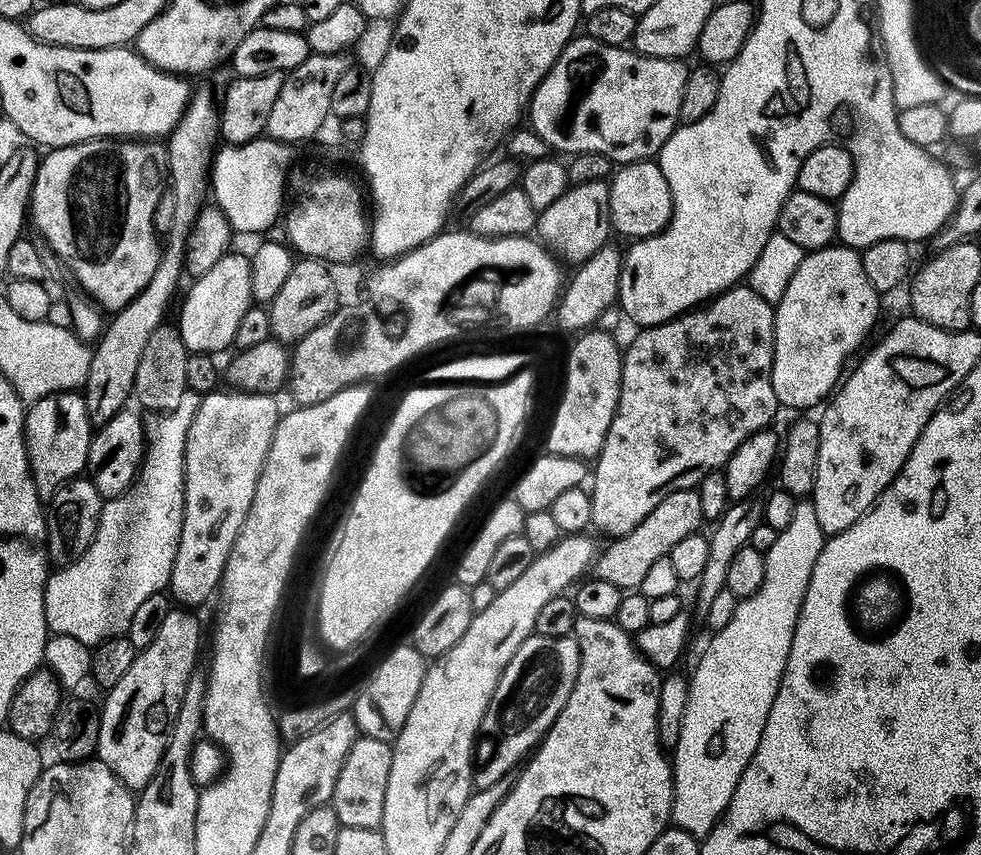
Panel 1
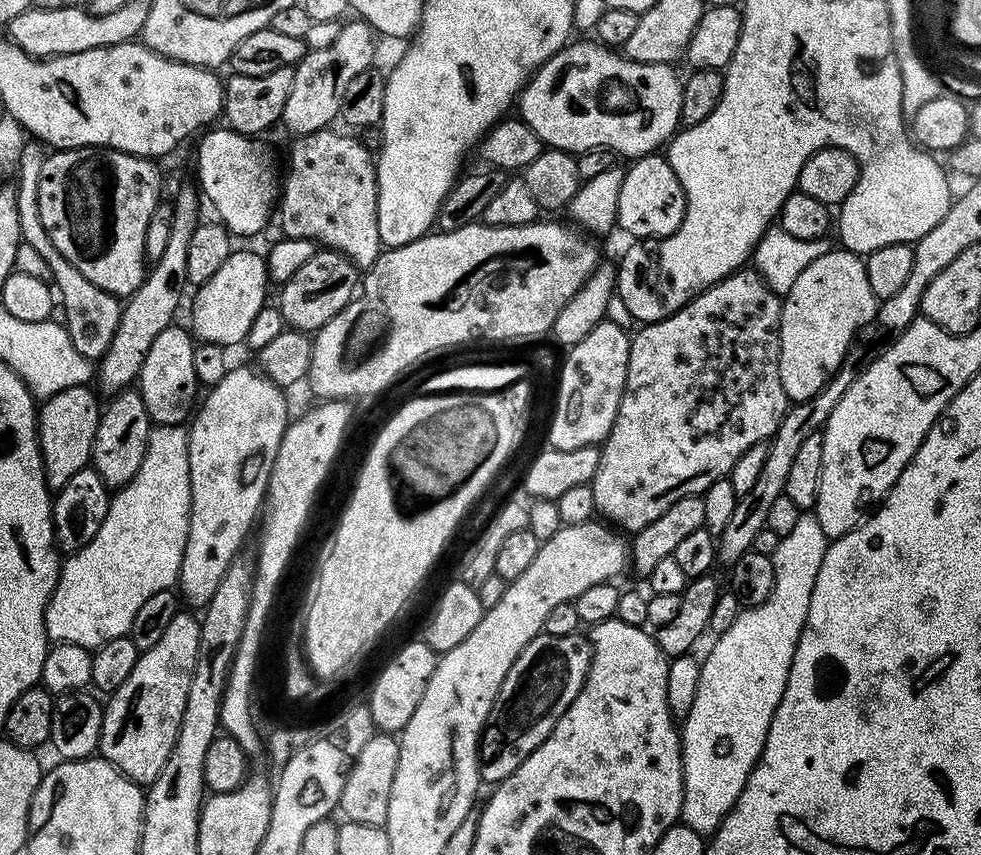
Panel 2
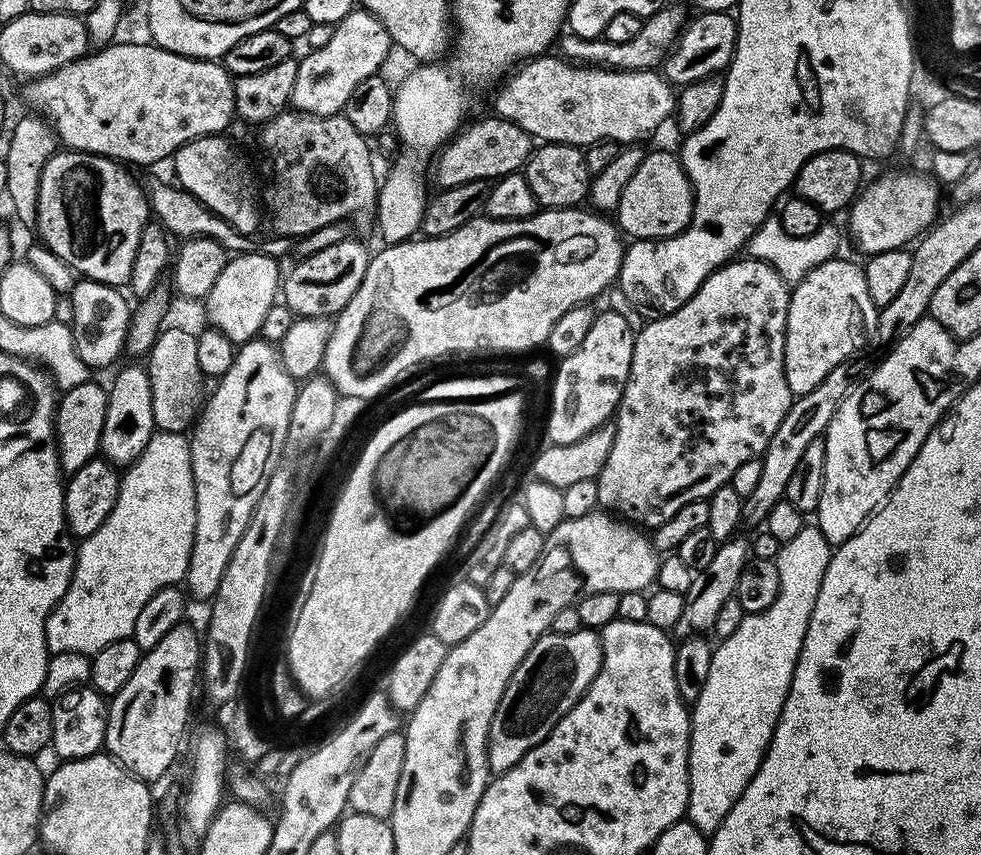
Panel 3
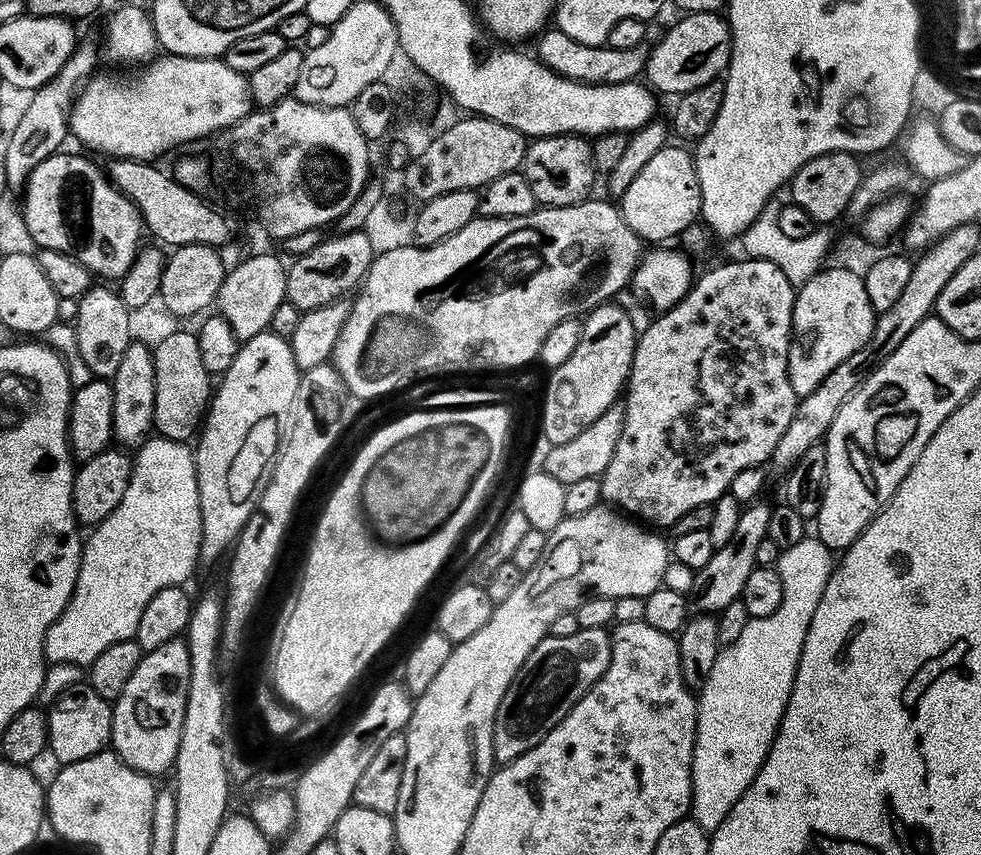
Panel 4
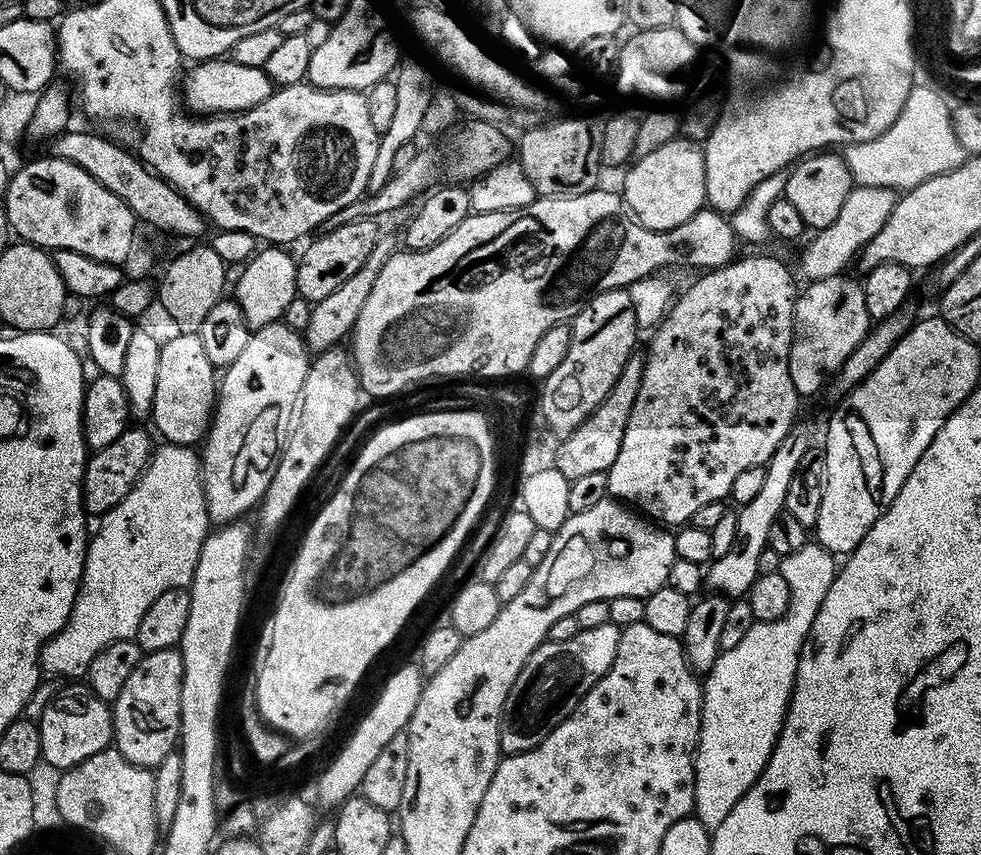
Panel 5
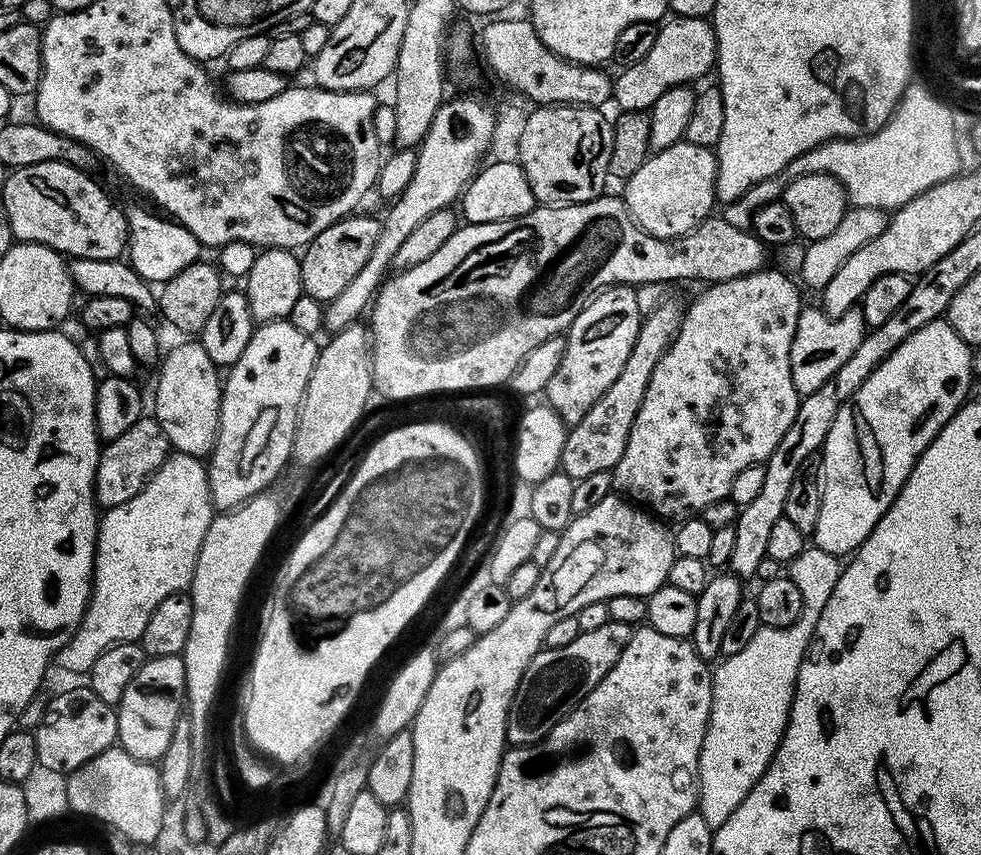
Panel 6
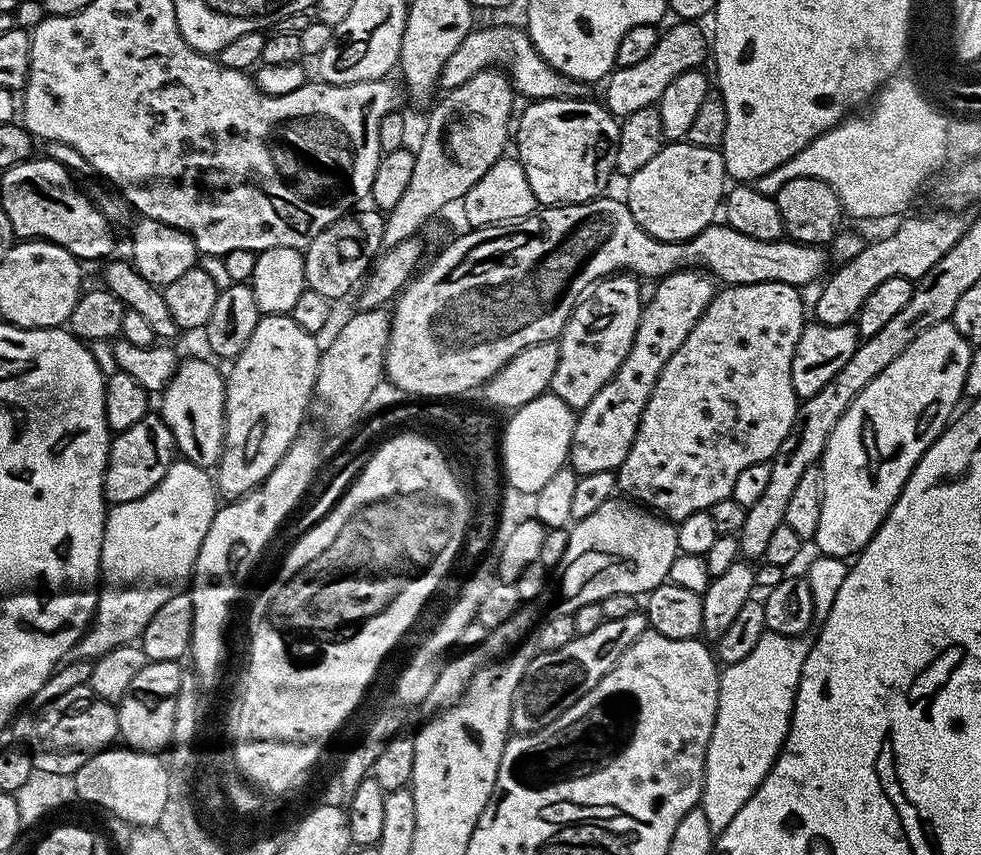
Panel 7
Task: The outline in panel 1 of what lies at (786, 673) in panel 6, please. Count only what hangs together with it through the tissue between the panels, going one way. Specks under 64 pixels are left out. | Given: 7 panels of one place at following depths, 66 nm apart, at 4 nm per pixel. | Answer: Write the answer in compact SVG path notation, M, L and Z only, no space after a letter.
M797 502L790 526L776 533L774 546L770 546L770 550L764 553L766 578L762 578L762 586L753 596L737 603L734 618L730 618L728 625L711 637L712 641L709 642L696 673L691 673L686 714L682 718L682 730L674 749L676 798L672 802L671 823L692 836L703 838L712 833L712 827L730 806L736 787L758 750L766 718L770 714L770 708L774 706L786 662L790 658L790 646L794 642L794 630L798 626L810 574L814 570L818 554L822 554L825 539L812 503Z

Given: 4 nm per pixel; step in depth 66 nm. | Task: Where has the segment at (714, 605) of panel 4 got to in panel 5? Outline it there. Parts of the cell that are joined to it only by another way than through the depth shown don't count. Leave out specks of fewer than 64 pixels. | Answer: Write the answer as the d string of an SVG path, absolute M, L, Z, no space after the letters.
M803 422L793 424L792 428L782 438L778 450L768 459L766 465L766 478L762 481L762 487L751 502L739 505L736 512L736 529L734 530L734 546L726 550L726 554L715 557L707 565L704 573L704 588L709 593L719 594L729 598L747 597L750 586L758 576L758 557L762 550L768 548L768 535L774 518L784 511L786 502L786 489L794 475L794 469L798 467L802 454L806 454L808 448L813 447L812 432Z

